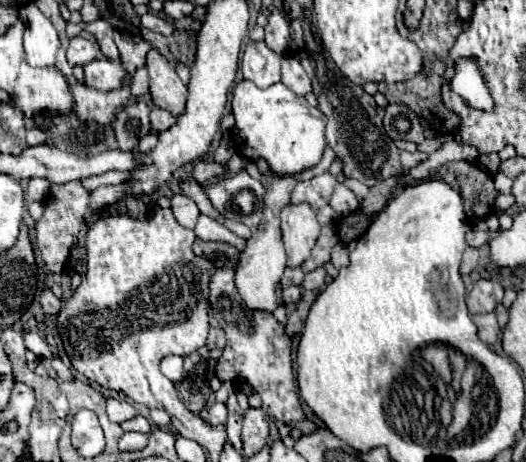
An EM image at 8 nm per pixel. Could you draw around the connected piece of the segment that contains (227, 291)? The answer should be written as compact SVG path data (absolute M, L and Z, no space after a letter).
M227 249L231 261L227 263L225 269L219 269L209 287L211 287L211 309L215 319L219 321L221 329L225 331L227 337L227 347L219 359L217 365L217 377L219 381L247 381L255 387L255 391L263 399L263 409L269 417L283 421L289 427L297 427L301 431L310 421L305 417L293 371L293 361L291 356L291 341L285 335L285 327L275 321L271 313L265 311L251 311L239 297L239 291L235 287L235 263L237 263L237 249Z

